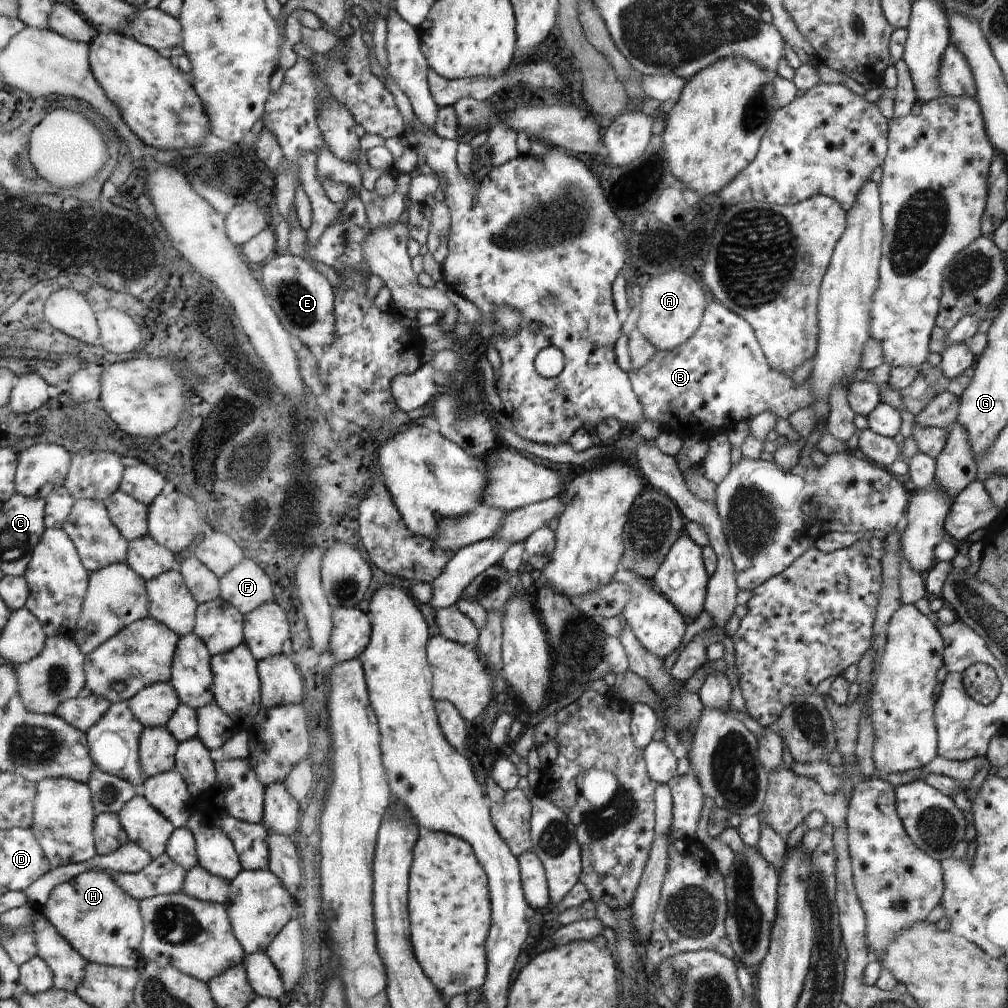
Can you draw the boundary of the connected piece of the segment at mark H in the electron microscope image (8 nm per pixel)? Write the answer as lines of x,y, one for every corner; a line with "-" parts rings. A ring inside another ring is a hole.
85,871
54,887
45,906
44,916
88,963
120,968
142,963
143,930
146,925
138,910
138,899
129,895
110,875

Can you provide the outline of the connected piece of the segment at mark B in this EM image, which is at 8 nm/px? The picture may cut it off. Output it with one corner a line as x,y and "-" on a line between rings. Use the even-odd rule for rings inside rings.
714,301
708,303
698,330
686,342
672,350
657,351
648,364
636,370
630,369
628,374
631,385
644,406
646,418
662,429
666,424
664,418
676,418
682,422
696,420
704,426
728,427
728,424
736,424
746,418
753,419
761,412
769,410
778,418
787,419
797,410
814,407
817,402
817,394
813,391
810,381
796,384
789,375
770,365
759,345
755,330
747,319

